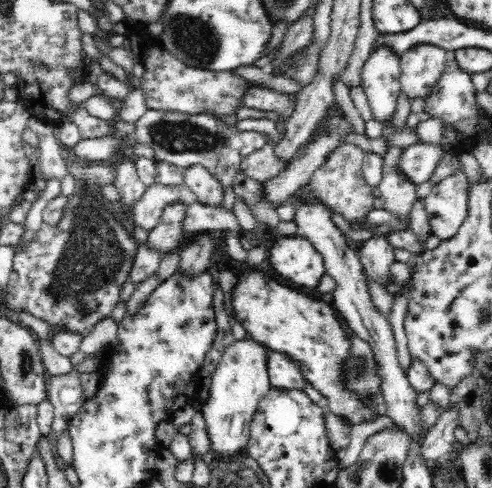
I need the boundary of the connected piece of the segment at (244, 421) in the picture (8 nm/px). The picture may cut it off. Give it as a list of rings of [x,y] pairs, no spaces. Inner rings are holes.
[[[250,337],[234,341],[227,348],[212,375],[209,395],[203,403],[201,413],[208,425],[212,439],[212,451],[207,458],[230,457],[246,452],[252,422],[258,404],[271,389],[267,369],[270,348]]]

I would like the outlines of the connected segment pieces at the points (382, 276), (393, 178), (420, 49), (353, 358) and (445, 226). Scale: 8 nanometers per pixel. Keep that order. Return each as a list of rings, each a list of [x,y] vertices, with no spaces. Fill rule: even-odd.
[[[383,235],[370,237],[357,248],[365,272],[374,282],[382,286],[392,281],[390,265],[396,261],[394,249]]]
[[[396,147],[389,148],[383,154],[383,177],[382,182],[378,185],[378,190],[380,190],[380,199],[384,200],[382,202],[384,209],[402,220],[408,220],[411,218],[413,204],[418,198],[416,185],[410,183],[408,178],[402,177],[394,167],[400,154],[402,154],[402,149]]]
[[[421,44],[399,58],[401,92],[410,98],[428,97],[444,73],[446,60],[453,52],[438,46]]]
[[[356,333],[350,334],[350,352],[348,358],[342,360],[342,385],[356,393],[360,399],[370,405],[373,419],[387,416],[387,406],[382,394],[381,384],[383,378],[379,374],[378,361],[369,344],[362,340]]]
[[[460,170],[434,184],[430,194],[422,199],[433,235],[446,240],[458,234],[468,216],[470,187]]]

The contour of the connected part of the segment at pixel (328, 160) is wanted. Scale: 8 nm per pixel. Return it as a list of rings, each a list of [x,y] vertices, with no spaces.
[[[343,145],[334,148],[326,154],[322,166],[314,170],[310,180],[298,188],[292,197],[300,203],[322,203],[332,212],[342,214],[349,222],[355,223],[364,220],[370,210],[374,210],[372,187],[366,183],[362,173],[362,163],[365,151],[356,145]]]

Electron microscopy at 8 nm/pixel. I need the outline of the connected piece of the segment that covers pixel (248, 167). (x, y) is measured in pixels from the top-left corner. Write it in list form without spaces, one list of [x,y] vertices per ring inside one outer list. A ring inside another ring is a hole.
[[[274,142],[266,143],[261,149],[251,152],[242,161],[241,170],[260,182],[274,178],[287,164],[275,153],[275,145]]]

